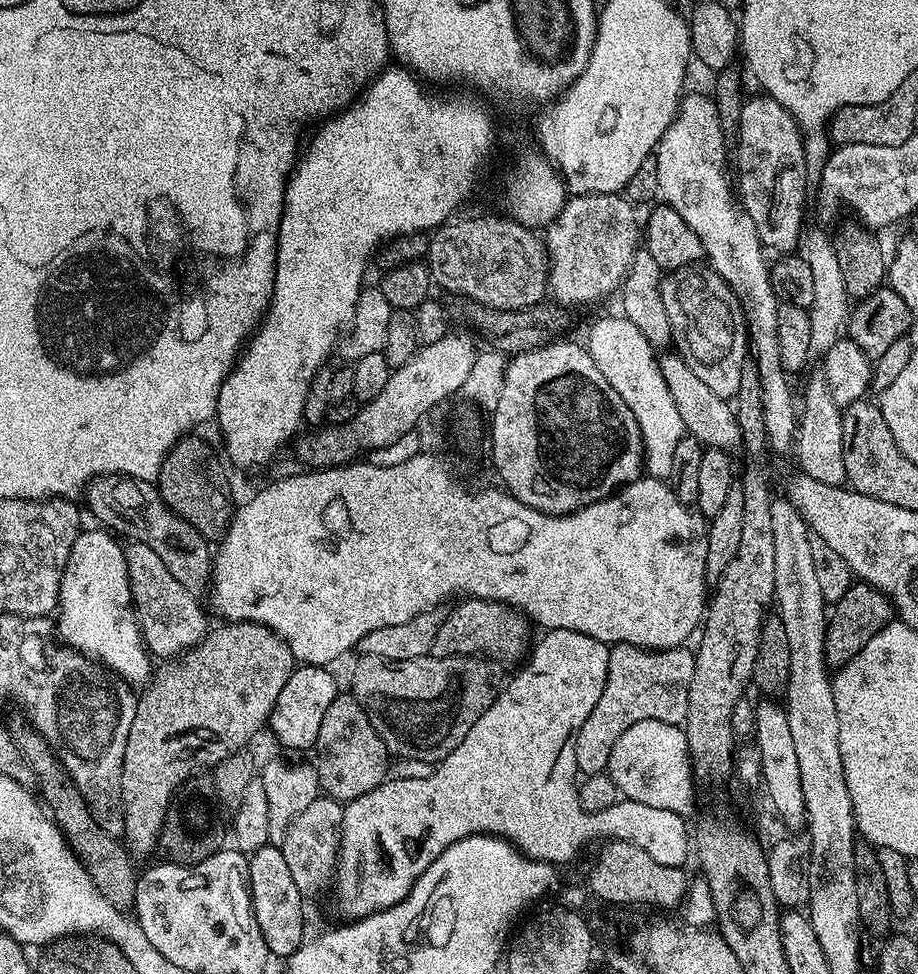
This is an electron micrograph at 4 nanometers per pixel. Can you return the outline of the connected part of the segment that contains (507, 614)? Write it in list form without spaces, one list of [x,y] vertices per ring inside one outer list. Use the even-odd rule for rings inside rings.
[[[464,598],[459,603],[453,612],[449,611],[445,615],[442,626],[438,626],[431,655],[471,657],[473,654],[479,654],[492,662],[501,660],[504,664],[517,663],[516,665],[525,659],[530,648],[527,640],[529,625],[517,609],[498,604],[495,600]]]

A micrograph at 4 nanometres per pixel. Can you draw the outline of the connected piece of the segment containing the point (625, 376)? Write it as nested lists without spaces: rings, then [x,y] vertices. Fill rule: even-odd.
[[[623,314],[616,316],[604,316],[601,320],[596,320],[592,324],[592,329],[588,332],[586,347],[590,358],[594,358],[594,363],[598,370],[606,377],[606,382],[614,390],[618,390],[618,398],[630,406],[634,418],[640,427],[640,433],[644,439],[644,466],[647,475],[652,478],[668,478],[673,475],[674,450],[678,447],[678,442],[686,434],[682,414],[678,412],[678,406],[674,404],[674,398],[666,386],[666,378],[662,378],[660,361],[657,349],[650,341],[643,336],[642,331],[638,330],[634,323],[630,322]]]

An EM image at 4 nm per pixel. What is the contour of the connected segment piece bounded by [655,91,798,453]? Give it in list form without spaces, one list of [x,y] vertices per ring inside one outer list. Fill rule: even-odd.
[[[689,91],[681,99],[680,108],[676,117],[670,122],[666,134],[662,134],[655,154],[658,162],[659,195],[663,203],[678,210],[682,214],[682,222],[698,234],[698,242],[702,242],[707,263],[732,287],[732,292],[740,300],[740,307],[744,310],[744,322],[748,326],[748,343],[751,359],[758,366],[758,374],[762,382],[762,406],[764,407],[764,421],[766,422],[766,438],[768,447],[774,453],[791,453],[794,448],[796,429],[798,427],[798,400],[792,397],[792,388],[788,385],[789,373],[782,366],[782,358],[778,354],[778,306],[781,301],[772,288],[772,273],[769,261],[764,261],[766,249],[761,244],[756,227],[738,203],[734,195],[734,188],[728,185],[728,176],[724,167],[729,167],[730,156],[724,153],[726,134],[720,125],[715,99],[711,95],[703,96],[700,92]]]

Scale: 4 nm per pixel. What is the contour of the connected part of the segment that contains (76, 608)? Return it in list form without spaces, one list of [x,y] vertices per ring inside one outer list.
[[[95,527],[89,532],[81,531],[70,550],[60,587],[58,636],[67,647],[103,664],[121,680],[133,686],[143,685],[153,675],[154,660],[145,645],[132,599],[125,545],[111,531]]]

